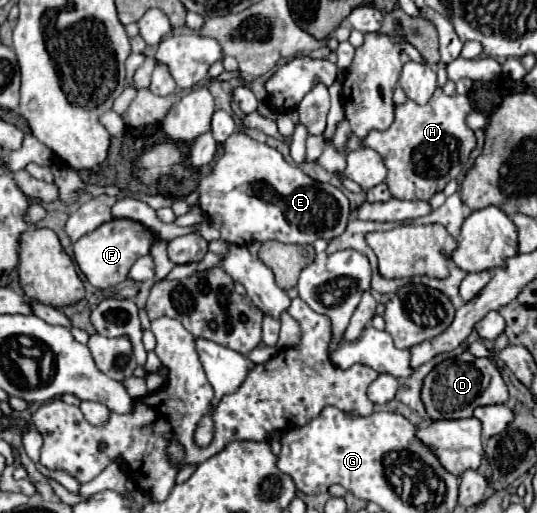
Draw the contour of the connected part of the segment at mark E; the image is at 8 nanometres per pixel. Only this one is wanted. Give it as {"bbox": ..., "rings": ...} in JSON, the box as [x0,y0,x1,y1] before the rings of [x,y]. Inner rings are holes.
{"bbox":[198,133,350,245],"rings":[[[246,133],[230,135],[224,153],[214,161],[212,171],[206,177],[200,177],[198,189],[200,189],[198,205],[202,207],[208,223],[220,231],[224,241],[230,241],[234,245],[248,245],[252,241],[270,241],[270,239],[282,243],[314,243],[316,239],[330,241],[346,229],[350,215],[348,199],[338,187],[310,179],[296,165],[286,163],[276,149],[250,139]]]}

